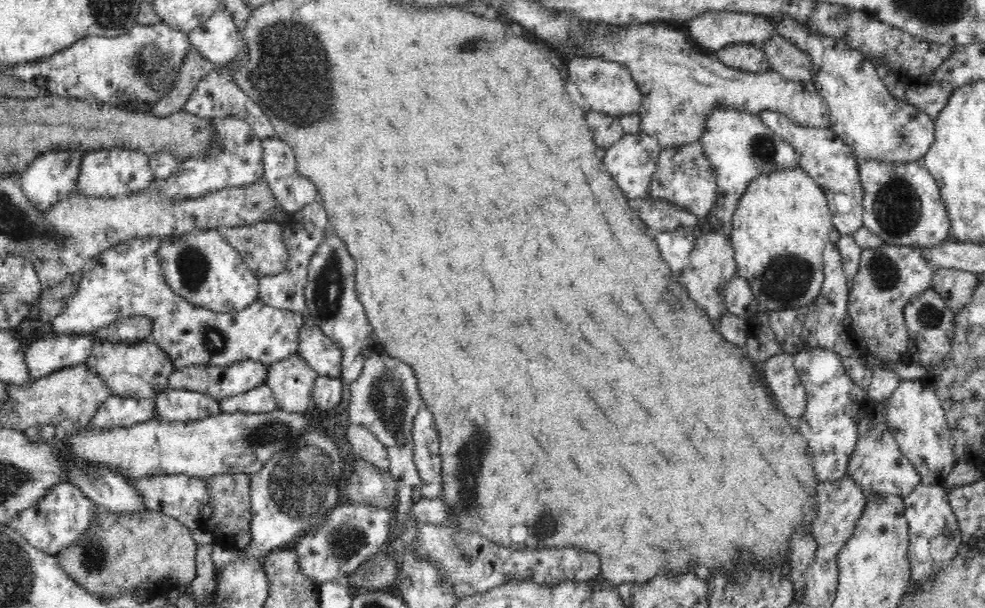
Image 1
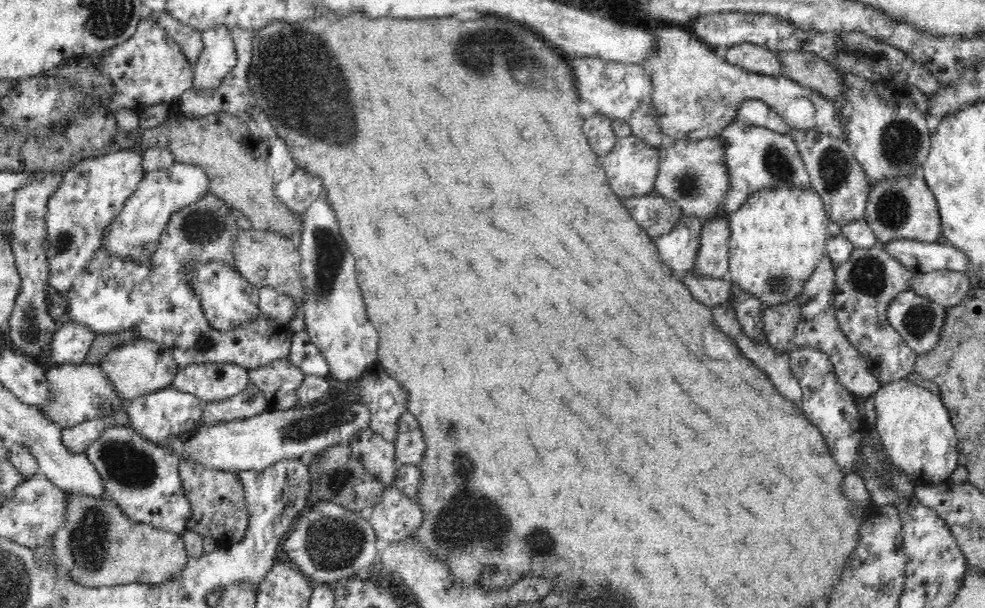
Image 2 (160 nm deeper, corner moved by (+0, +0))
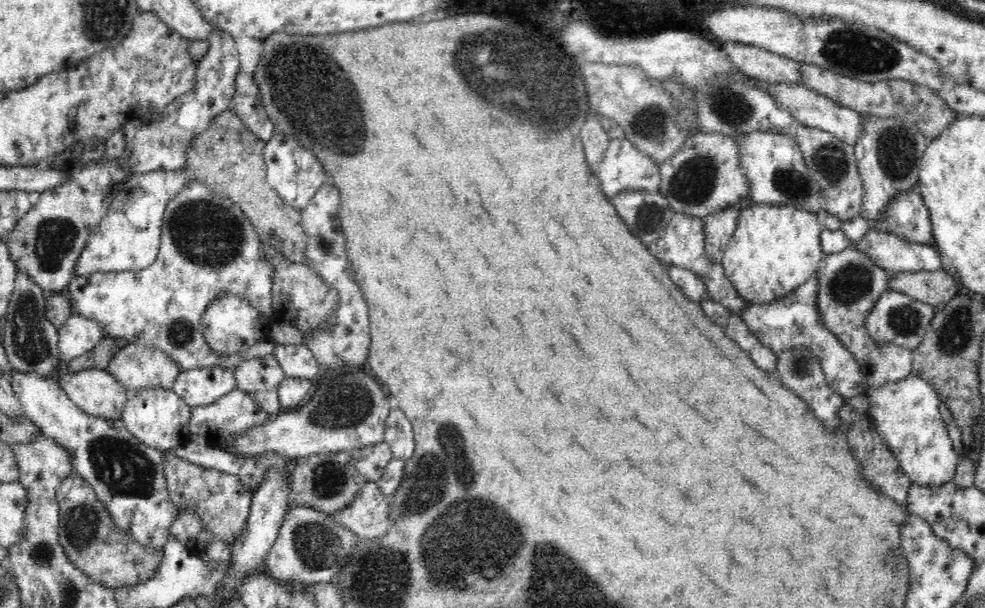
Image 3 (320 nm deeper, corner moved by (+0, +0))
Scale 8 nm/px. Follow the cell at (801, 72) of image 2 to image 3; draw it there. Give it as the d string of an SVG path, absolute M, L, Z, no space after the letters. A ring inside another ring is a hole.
M799 63L799 78L810 90L815 90L816 93L827 96L830 100L860 114L906 117L918 125L928 140L936 138L957 116L947 102L936 96L933 90L910 81L892 79L873 83L862 82L858 78L842 76L814 63Z

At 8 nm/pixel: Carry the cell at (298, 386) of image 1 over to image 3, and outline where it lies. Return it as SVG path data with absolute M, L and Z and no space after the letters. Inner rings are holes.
M276 357L252 358L242 362L235 371L238 390L248 392L268 415L280 413L278 390L288 377Z

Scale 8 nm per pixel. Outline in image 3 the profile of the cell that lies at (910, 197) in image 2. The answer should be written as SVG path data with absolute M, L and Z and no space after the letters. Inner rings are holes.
M917 187L896 191L873 228L917 243L934 241L930 211Z

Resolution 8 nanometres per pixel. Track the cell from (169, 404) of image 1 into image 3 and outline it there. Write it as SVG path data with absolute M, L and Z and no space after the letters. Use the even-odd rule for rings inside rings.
M148 387L138 390L138 393L127 400L121 420L124 421L129 432L147 446L170 451L183 446L191 438L189 426L192 412L193 407L189 406L186 400L176 394L173 389Z

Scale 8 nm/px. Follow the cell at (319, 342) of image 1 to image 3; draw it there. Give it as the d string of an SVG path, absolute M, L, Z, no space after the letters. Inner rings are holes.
M275 343L274 356L287 376L293 378L316 378L320 366L306 343L282 345Z

